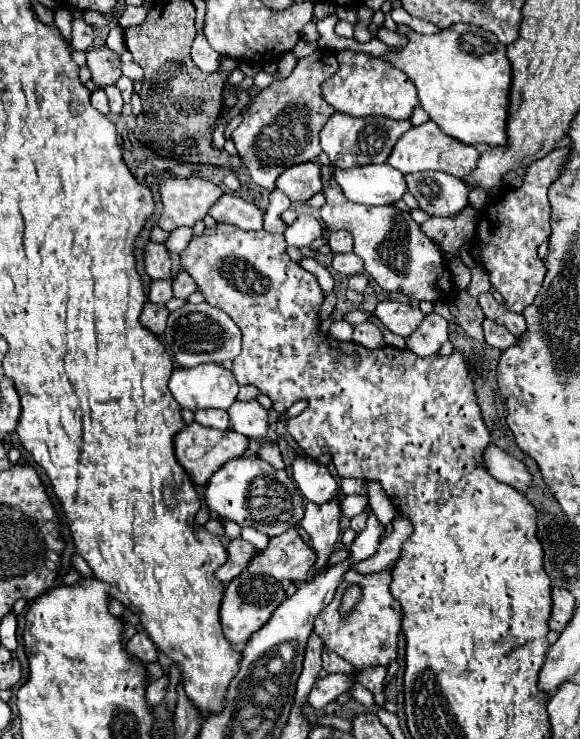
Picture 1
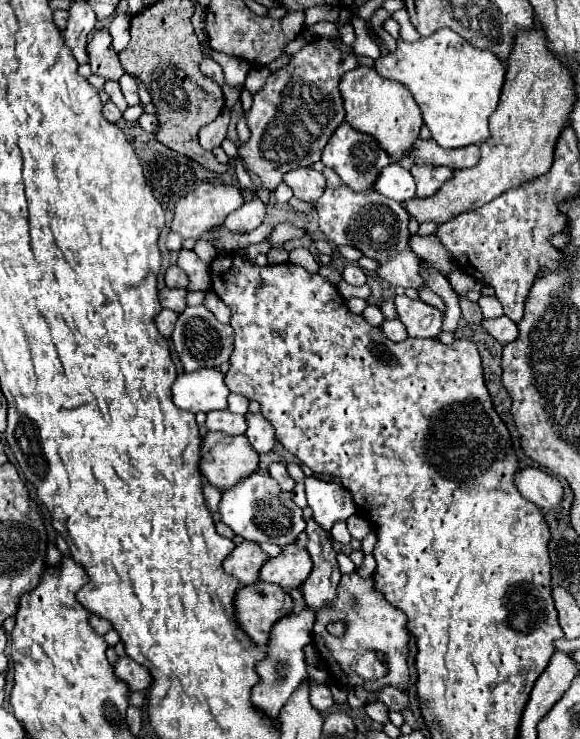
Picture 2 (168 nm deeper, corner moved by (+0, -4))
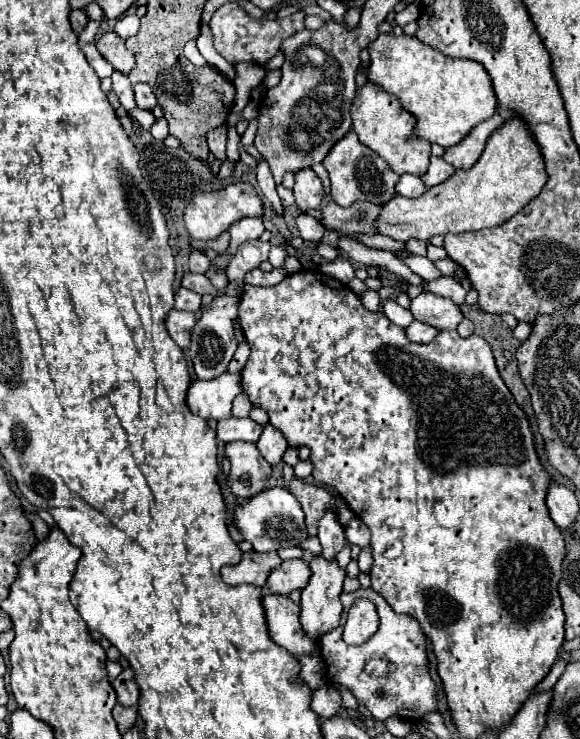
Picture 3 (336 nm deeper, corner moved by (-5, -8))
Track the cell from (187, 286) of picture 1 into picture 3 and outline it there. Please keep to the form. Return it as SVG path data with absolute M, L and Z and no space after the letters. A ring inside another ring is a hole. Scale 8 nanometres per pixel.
M192 250L189 256L189 270L193 273L205 273L210 267L210 260L203 252Z

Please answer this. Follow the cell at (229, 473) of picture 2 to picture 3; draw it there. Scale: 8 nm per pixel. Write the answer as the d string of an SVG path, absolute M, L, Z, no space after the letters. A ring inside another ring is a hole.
M228 442L224 456L230 460L230 490L238 498L250 498L266 488L270 478L270 464L260 456L256 444Z

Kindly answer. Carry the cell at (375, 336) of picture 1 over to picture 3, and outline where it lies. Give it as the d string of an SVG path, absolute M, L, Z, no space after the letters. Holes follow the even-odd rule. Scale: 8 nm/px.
M412 322L410 326L406 326L406 336L408 340L416 342L416 344L424 344L424 342L430 342L434 340L434 336L438 334L436 328L430 328L428 324L420 324L420 322Z

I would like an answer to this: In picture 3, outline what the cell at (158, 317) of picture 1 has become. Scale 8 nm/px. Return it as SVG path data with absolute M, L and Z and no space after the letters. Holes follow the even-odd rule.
M170 310L170 314L166 316L166 330L170 334L170 338L180 346L180 348L188 348L190 344L190 332L196 324L196 314L192 312L180 312L180 310Z

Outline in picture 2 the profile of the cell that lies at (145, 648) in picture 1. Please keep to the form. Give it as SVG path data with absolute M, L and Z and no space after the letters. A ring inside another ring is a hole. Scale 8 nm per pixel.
M127 656L119 658L113 666L115 676L127 684L131 692L147 690L147 684L151 684L151 676L147 676L147 668L141 664L135 664L133 660L127 660Z

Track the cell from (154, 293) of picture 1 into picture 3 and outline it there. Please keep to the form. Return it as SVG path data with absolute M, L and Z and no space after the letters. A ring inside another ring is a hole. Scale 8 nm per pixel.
M180 288L180 292L176 294L176 310L188 310L188 312L198 312L200 310L200 294Z

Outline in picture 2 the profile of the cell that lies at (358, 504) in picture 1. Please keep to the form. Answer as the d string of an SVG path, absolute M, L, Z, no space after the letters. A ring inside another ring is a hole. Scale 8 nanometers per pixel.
M345 522L335 524L335 528L333 528L331 532L333 532L333 538L335 538L339 544L349 544L349 542L351 542L351 534L347 532L347 524L345 524Z

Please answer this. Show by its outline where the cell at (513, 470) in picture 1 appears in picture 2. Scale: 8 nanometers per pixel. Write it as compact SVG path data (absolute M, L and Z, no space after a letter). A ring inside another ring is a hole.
M521 468L515 474L515 484L519 492L537 504L541 510L557 508L563 500L563 486L555 476L545 474L539 468Z

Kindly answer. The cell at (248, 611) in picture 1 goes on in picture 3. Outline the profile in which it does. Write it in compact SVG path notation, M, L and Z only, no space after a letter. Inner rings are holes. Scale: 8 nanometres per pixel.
M266 594L262 598L270 638L292 656L312 654L318 650L316 640L308 638L300 624L300 606L282 594Z

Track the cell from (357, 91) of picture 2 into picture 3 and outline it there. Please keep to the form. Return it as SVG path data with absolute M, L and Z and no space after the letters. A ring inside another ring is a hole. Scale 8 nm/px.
M366 82L362 88L358 88L354 106L352 106L352 130L358 134L360 142L372 148L378 156L382 156L396 174L424 174L428 170L430 160L430 144L428 140L412 138L416 128L416 118L410 112L404 112L400 108L400 100L394 96L388 96L384 88L378 88L378 84Z

